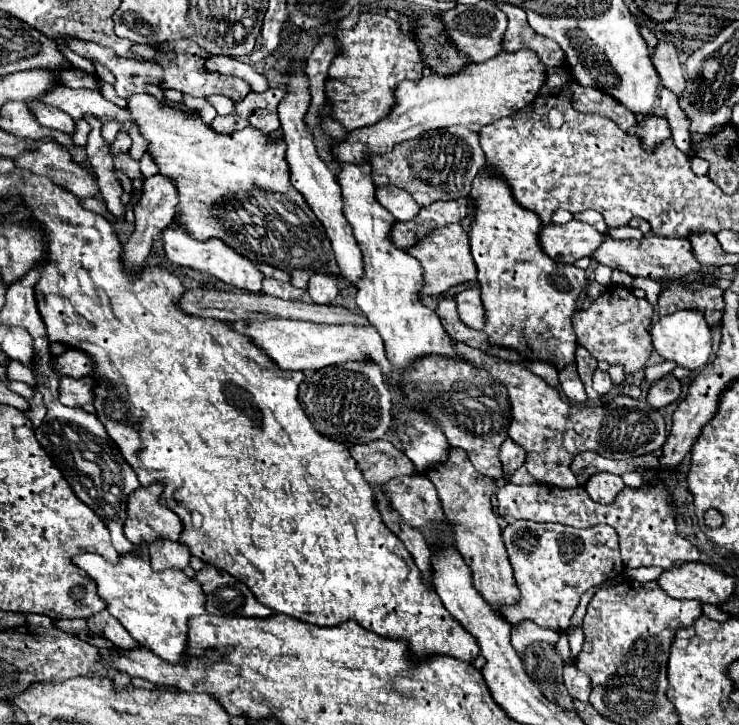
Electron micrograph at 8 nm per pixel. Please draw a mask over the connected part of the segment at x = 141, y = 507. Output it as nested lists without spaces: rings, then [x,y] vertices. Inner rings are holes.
[[[151,483],[149,487],[139,487],[129,495],[125,537],[131,543],[139,543],[139,539],[147,539],[151,543],[157,537],[179,537],[183,529],[181,519],[169,507],[159,503],[163,489],[163,483]]]

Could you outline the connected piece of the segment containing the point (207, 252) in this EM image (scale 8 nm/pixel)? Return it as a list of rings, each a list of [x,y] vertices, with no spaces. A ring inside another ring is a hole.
[[[165,227],[161,231],[161,239],[163,239],[163,251],[167,255],[167,259],[175,265],[181,265],[181,267],[193,267],[197,271],[203,271],[227,285],[233,285],[237,289],[245,289],[245,291],[251,291],[251,293],[257,293],[261,291],[261,279],[263,279],[263,273],[249,261],[249,259],[243,259],[243,255],[235,253],[229,245],[225,245],[223,241],[219,239],[207,239],[207,241],[195,241],[193,237],[189,237],[185,231],[181,229],[173,229],[173,227]]]

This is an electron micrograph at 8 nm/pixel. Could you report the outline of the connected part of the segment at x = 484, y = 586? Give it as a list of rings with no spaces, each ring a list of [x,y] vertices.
[[[451,447],[451,459],[447,459],[447,467],[443,467],[443,471],[435,471],[435,475],[431,475],[431,483],[437,487],[445,517],[455,523],[455,547],[473,571],[475,589],[483,599],[487,599],[487,605],[491,605],[493,611],[501,615],[505,607],[519,603],[519,589],[513,579],[513,569],[507,559],[501,529],[491,505],[491,495],[497,491],[495,479],[479,475],[467,459],[467,453]]]

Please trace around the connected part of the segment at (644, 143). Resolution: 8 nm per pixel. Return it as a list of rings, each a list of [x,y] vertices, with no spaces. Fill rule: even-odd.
[[[649,115],[643,121],[639,121],[635,127],[627,131],[629,135],[637,135],[641,139],[641,147],[647,153],[653,153],[659,143],[671,137],[671,129],[667,125],[667,119],[661,115]]]

